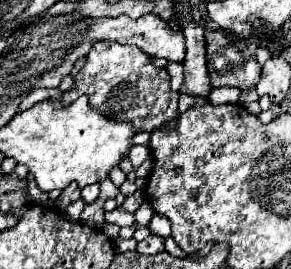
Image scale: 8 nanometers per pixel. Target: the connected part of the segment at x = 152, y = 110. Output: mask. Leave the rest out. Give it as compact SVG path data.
M96 42L86 56L84 68L74 76L74 86L64 92L62 106L74 102L80 94L88 94L90 106L110 120L130 120L136 130L152 132L168 120L178 118L178 92L170 90L170 76L150 62L150 56L136 46L116 42Z

